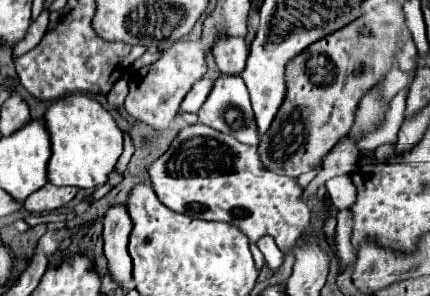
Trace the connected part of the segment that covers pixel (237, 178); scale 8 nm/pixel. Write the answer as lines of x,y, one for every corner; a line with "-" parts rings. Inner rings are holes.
202,123
184,127
170,149
152,163
150,177
158,199
172,211
238,227
250,241
258,271
265,264
256,247
260,237
274,237
282,253
294,253
294,249
304,243
306,227
312,219
310,209
302,199
304,189
294,177
276,175
264,169
256,147
236,141
232,135
212,131
212,127
204,127

